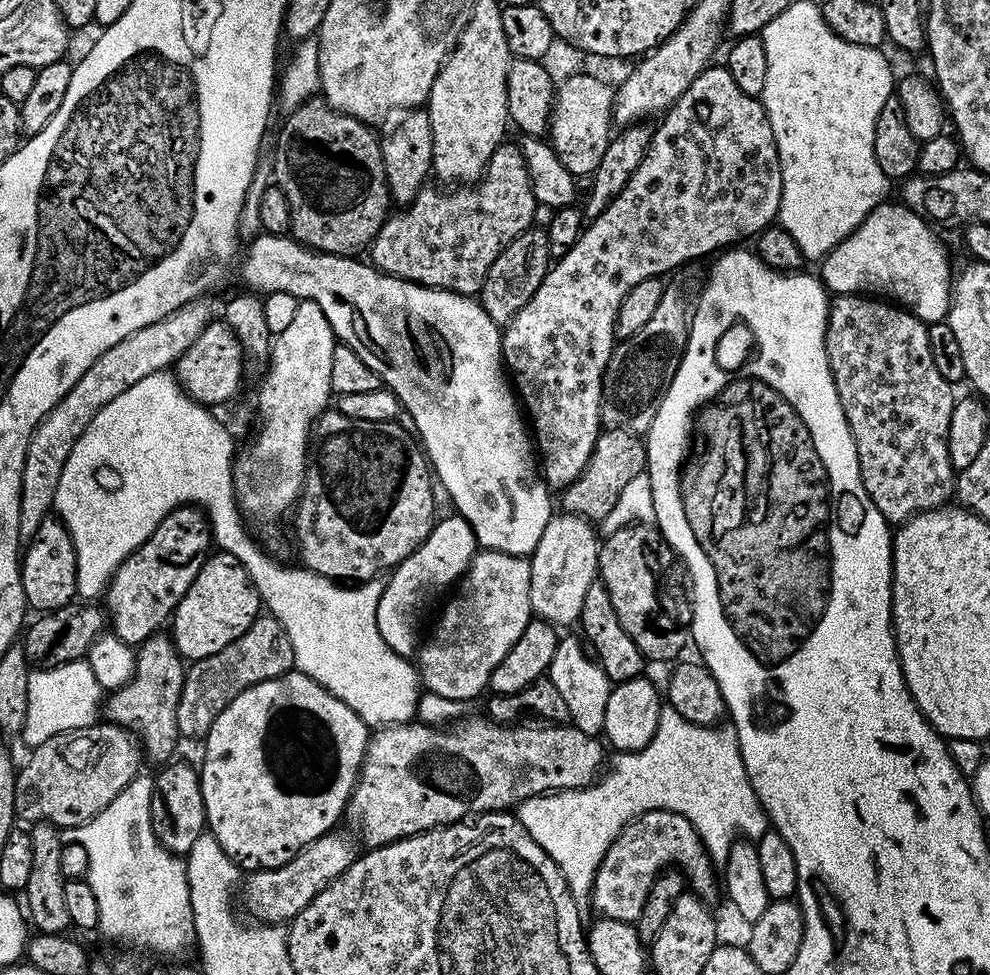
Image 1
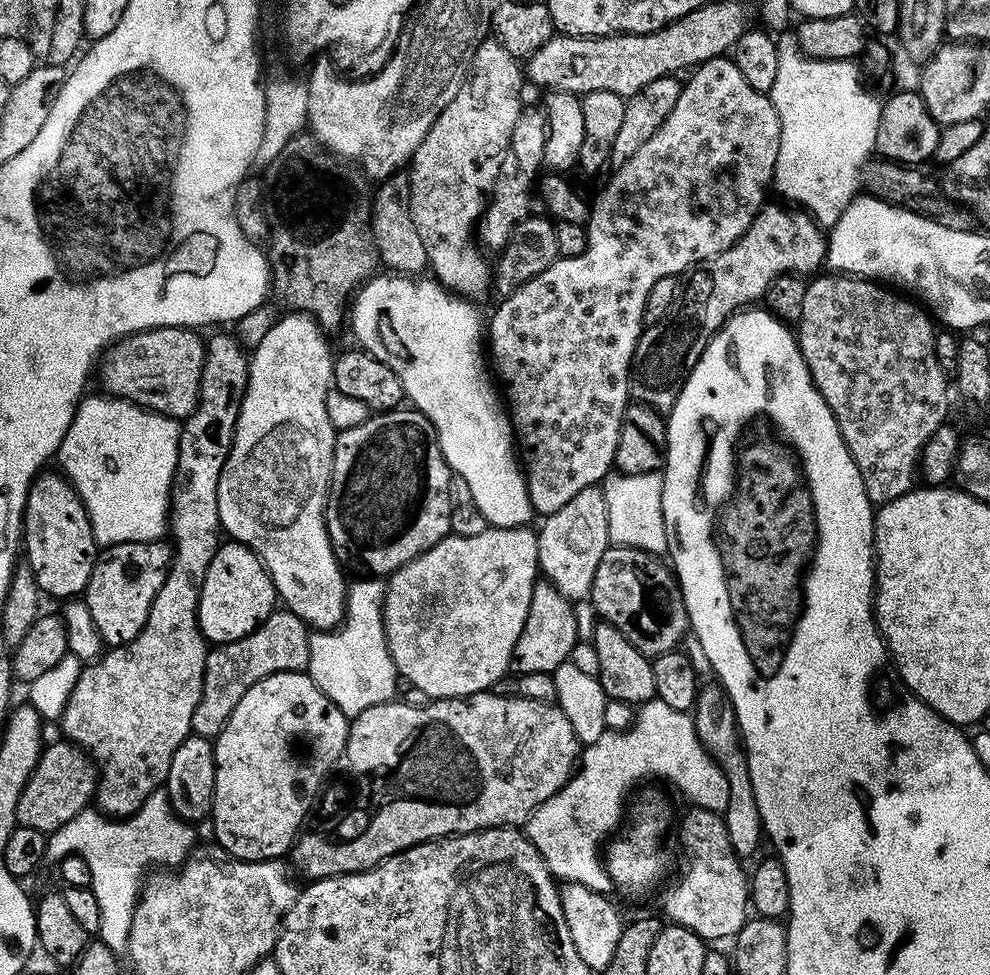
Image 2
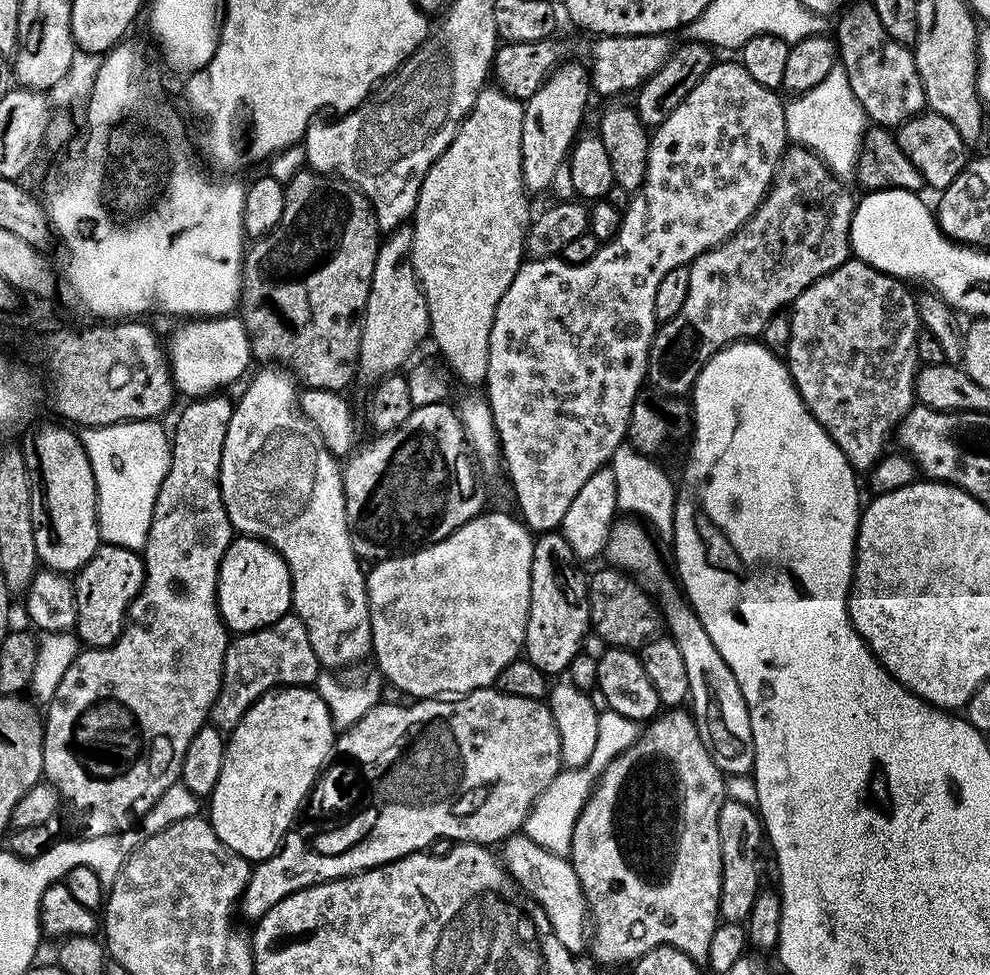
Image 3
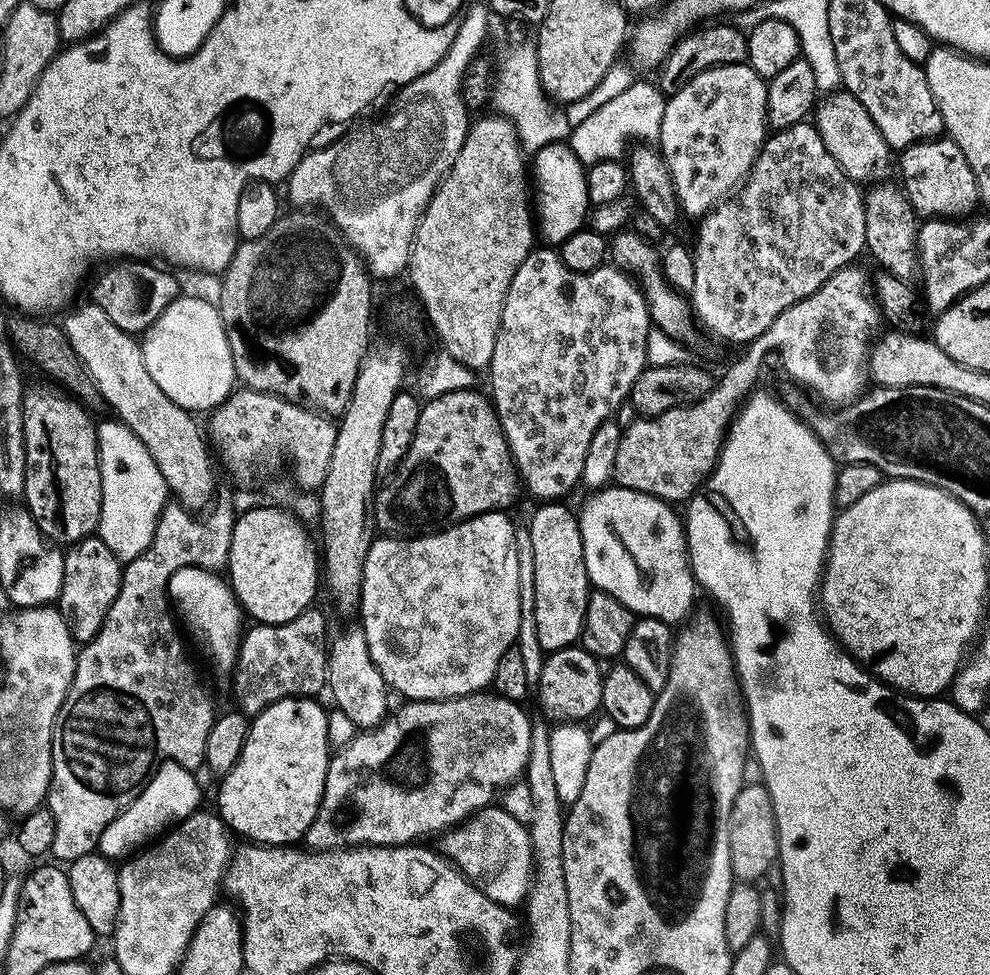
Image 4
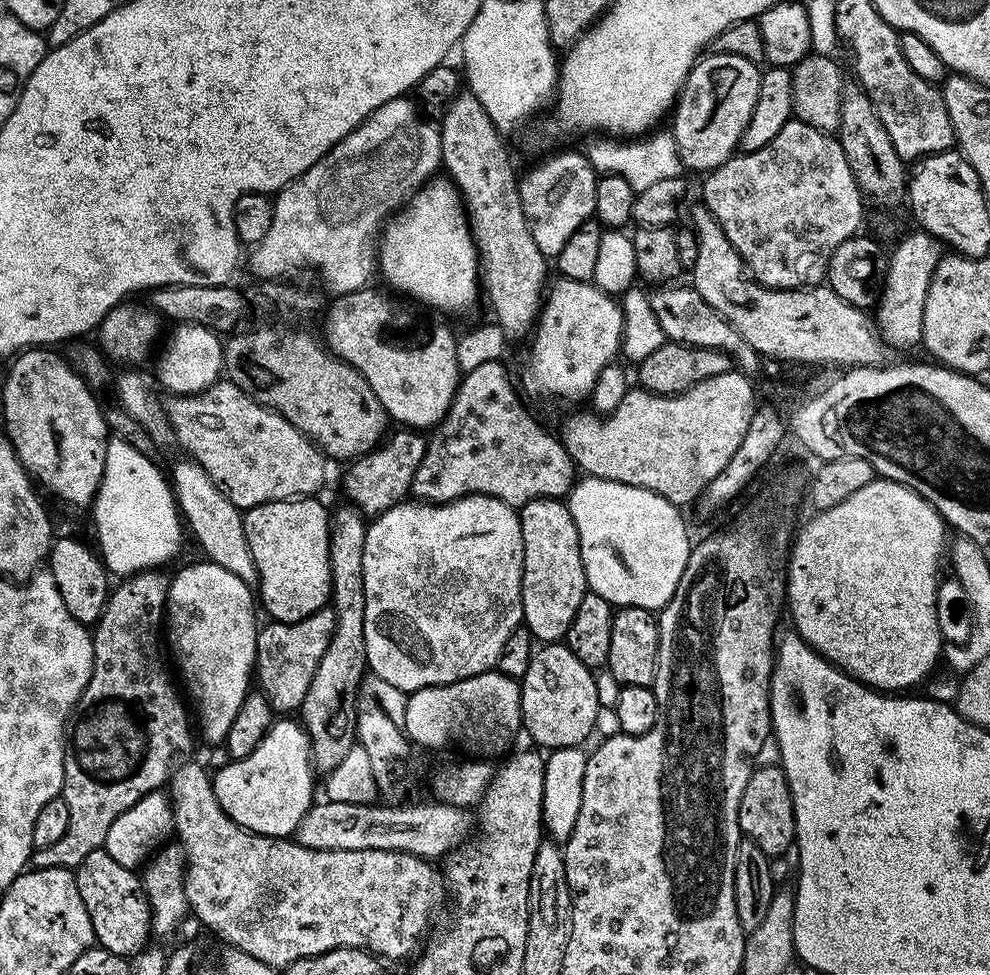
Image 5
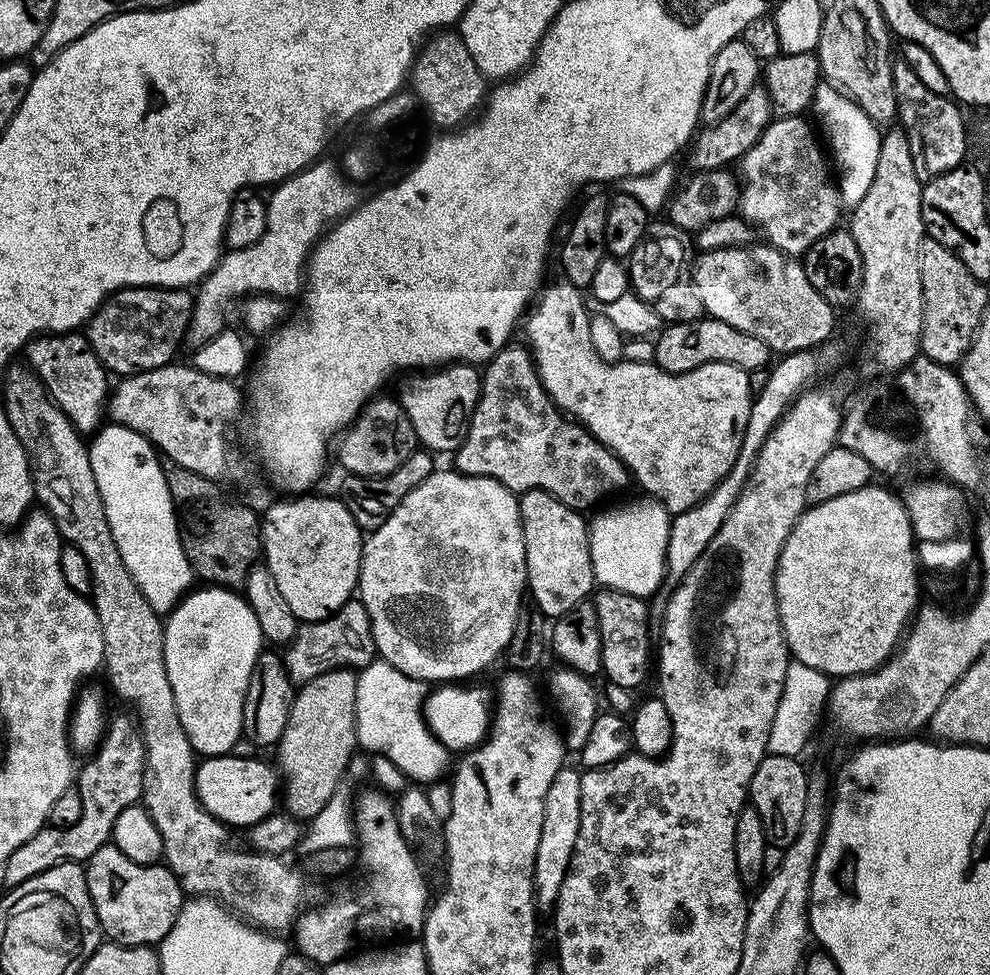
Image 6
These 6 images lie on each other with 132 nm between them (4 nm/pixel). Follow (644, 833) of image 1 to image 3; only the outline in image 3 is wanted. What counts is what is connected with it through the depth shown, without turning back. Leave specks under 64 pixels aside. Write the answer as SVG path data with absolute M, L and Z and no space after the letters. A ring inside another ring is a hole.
M725 799L718 814L718 838L721 842L721 898L719 915L729 924L747 921L750 906L754 906L754 898L761 892L760 876L756 873L756 851L762 844L762 821L757 809L748 808L741 801Z

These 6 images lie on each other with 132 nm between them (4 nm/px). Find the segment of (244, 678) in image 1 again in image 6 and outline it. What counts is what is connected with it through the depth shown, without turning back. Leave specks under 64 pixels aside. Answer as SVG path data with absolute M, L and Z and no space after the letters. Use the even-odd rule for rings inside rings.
M358 598L346 601L333 616L328 616L325 620L301 623L296 629L296 636L282 652L288 677L296 686L335 668L364 669L377 656L370 614L366 614L366 606Z

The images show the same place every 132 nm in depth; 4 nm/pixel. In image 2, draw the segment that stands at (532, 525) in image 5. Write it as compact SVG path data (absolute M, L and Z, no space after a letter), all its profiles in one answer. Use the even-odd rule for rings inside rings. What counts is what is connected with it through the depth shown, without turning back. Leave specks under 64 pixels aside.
M543 578L537 579L530 598L530 610L526 614L526 626L522 626L522 634L512 655L517 673L555 673L558 666L569 663L571 651L578 641L576 612L572 608L575 608L573 601L567 600L553 584Z

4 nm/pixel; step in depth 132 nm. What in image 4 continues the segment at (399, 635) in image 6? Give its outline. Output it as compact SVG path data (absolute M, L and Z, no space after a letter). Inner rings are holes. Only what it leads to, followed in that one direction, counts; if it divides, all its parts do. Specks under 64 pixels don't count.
M503 511L484 512L480 516L471 516L468 520L462 520L459 524L453 524L452 527L443 529L431 534L421 534L411 538L397 538L387 534L381 535L379 538L373 539L370 550L366 554L366 562L364 563L364 573L362 574L362 586L360 587L360 607L358 609L359 627L363 629L366 642L369 644L370 658L374 658L374 666L378 666L378 670L382 674L384 683L388 685L393 693L404 697L405 701L409 700L449 700L455 696L468 696L471 692L485 691L491 685L494 678L494 670L498 670L498 658L502 658L502 654L506 654L506 650L513 647L517 643L516 635L520 632L520 548L516 545L516 528L512 525L512 520Z

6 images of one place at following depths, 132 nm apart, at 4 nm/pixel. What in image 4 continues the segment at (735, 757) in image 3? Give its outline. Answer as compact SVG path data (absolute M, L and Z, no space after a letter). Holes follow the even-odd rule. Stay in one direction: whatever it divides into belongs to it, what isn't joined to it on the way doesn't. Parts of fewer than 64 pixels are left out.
M619 486L603 487L589 496L592 497L585 502L584 509L578 512L582 554L589 585L623 606L629 613L636 612L637 617L653 616L673 626L687 621L693 611L692 603L696 600L698 585L692 574L692 563L688 560L686 528L681 517L680 520L676 517L672 509L675 507L667 500Z

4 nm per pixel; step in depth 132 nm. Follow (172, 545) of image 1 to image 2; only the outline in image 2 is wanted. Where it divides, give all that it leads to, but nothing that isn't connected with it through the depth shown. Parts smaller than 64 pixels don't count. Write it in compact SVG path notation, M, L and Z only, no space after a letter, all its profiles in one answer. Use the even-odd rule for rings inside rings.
M163 539L110 544L97 555L82 599L108 648L117 648L138 638L142 626L146 626L154 594L162 590L162 582L166 582L171 565L172 545Z

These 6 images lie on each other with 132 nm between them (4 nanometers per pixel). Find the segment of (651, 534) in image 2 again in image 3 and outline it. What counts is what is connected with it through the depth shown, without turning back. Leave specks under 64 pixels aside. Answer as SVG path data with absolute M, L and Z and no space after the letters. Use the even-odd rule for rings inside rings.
M625 442L615 448L610 461L610 467L616 480L617 509L623 513L639 516L652 521L653 531L659 541L669 543L673 536L673 510L676 505L676 488L669 476L656 464L656 460L637 451L631 444Z

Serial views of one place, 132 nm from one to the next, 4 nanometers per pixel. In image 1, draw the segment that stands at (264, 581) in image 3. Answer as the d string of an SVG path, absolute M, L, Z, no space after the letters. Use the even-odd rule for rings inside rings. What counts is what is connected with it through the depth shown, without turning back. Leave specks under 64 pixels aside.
M223 550L213 551L204 561L202 570L198 570L182 602L178 602L172 611L172 644L185 661L210 658L210 654L218 654L222 646L230 646L238 634L246 634L261 612L260 595L254 590L242 562L238 562L234 554L226 554Z

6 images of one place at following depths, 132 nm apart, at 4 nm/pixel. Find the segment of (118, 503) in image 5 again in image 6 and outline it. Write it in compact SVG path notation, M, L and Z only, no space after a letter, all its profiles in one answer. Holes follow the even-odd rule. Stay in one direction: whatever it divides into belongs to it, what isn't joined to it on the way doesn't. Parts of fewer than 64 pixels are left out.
M111 422L91 437L88 457L110 534L126 570L157 614L174 611L193 587L194 573L182 550L178 510L172 505L161 457L142 434Z

